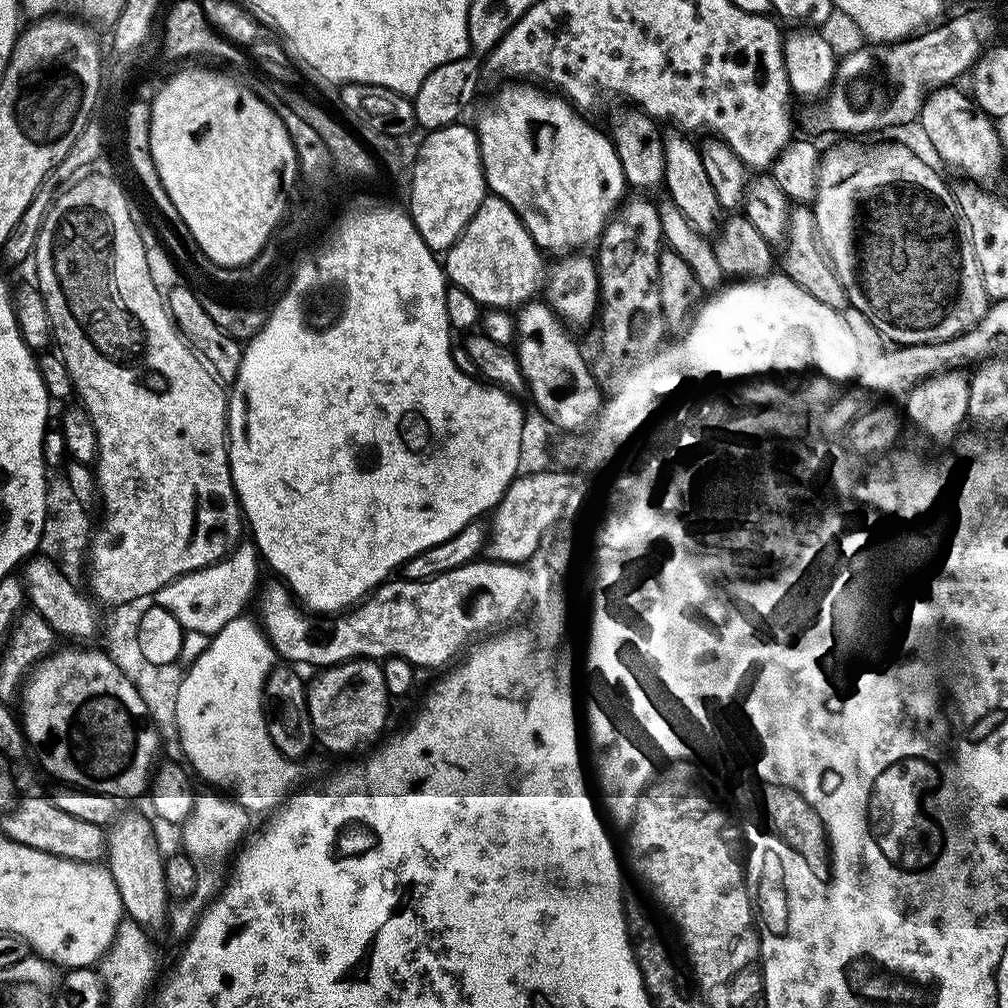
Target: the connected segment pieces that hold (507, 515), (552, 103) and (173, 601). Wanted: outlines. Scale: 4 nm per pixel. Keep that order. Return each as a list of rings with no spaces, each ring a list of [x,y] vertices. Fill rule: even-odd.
[[[576,470],[528,472],[517,475],[502,494],[486,524],[486,556],[503,564],[523,565],[536,554],[539,535],[548,526],[563,521],[567,512],[576,511],[588,496],[587,475]]]
[[[508,82],[497,87],[500,89],[496,101],[482,109],[474,121],[484,163],[484,183],[491,195],[501,196],[520,216],[537,248],[545,253],[568,254],[571,248],[584,248],[599,241],[608,219],[625,199],[624,171],[616,148],[605,133],[603,136],[594,125],[587,124],[587,119],[563,95],[535,86],[540,87],[532,82]]]
[[[241,542],[224,559],[218,561],[217,564],[211,564],[197,572],[179,576],[174,582],[162,586],[156,591],[154,597],[155,607],[174,614],[174,618],[178,618],[178,622],[183,626],[185,632],[206,634],[211,638],[215,636],[218,630],[222,630],[222,626],[226,626],[226,622],[238,618],[247,609],[244,607],[247,606],[248,599],[251,596],[253,599],[254,593],[258,588],[256,579],[260,576],[260,568],[262,569],[262,560],[256,551],[255,543]]]

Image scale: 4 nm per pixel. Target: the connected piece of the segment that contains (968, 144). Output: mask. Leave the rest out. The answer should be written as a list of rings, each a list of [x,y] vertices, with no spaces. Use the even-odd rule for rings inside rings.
[[[945,86],[928,93],[918,117],[928,144],[949,164],[961,172],[961,177],[981,186],[992,186],[1004,168],[1004,144],[1000,141],[997,121],[986,115],[967,91]]]

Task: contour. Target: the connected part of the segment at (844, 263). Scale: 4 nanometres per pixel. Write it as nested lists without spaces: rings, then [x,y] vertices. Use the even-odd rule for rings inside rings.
[[[840,138],[837,144],[832,144],[823,149],[820,157],[820,173],[818,174],[818,186],[814,211],[816,213],[816,225],[820,235],[820,244],[824,252],[832,262],[832,268],[838,274],[844,289],[848,294],[849,305],[856,307],[863,314],[871,318],[879,331],[888,339],[892,339],[893,345],[901,344],[933,344],[960,336],[976,324],[982,322],[990,303],[990,297],[986,290],[986,282],[982,278],[982,266],[978,266],[978,258],[974,255],[974,238],[970,234],[970,226],[962,214],[962,210],[956,201],[956,193],[948,184],[915,152],[904,144],[859,144],[856,138]]]

